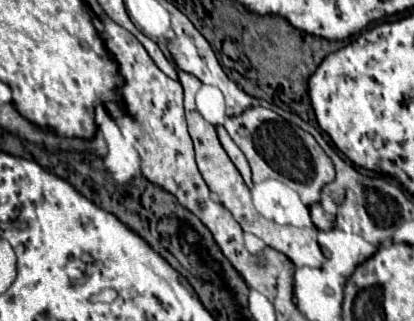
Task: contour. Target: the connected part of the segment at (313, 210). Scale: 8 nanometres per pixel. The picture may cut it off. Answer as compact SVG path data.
M312 204L310 206L310 216L312 216L312 222L318 230L330 230L334 226L334 216L324 212L322 204Z

